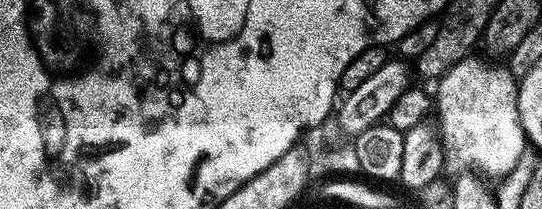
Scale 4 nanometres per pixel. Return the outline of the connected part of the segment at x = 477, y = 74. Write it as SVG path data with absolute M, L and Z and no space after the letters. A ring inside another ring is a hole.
M470 55L444 73L434 90L434 117L440 120L438 132L447 160L495 179L507 176L526 153L526 138L516 102L518 81L504 69L495 69L479 61L476 55Z

